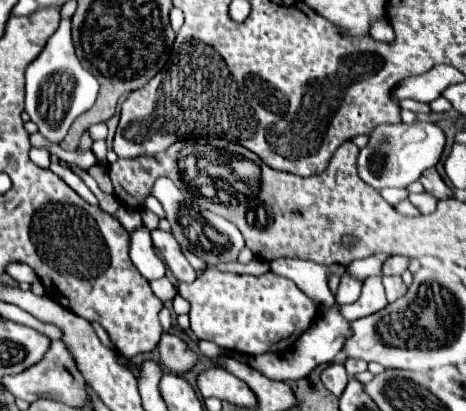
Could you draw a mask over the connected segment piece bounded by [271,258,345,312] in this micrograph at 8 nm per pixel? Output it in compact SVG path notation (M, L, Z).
M279 258L271 262L271 272L293 280L307 296L315 300L315 304L323 312L335 300L335 296L331 294L327 286L327 274L333 272L341 276L345 268L343 266L319 266L315 262L295 260L295 258Z

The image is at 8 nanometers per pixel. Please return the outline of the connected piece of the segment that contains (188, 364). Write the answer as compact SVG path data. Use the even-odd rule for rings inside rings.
M171 334L161 336L157 350L159 350L159 364L169 368L169 372L173 372L173 374L187 372L197 362L197 356L185 346L185 342Z

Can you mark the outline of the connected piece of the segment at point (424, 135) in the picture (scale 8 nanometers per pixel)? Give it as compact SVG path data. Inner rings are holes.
M411 122L411 124L379 124L371 130L367 146L359 150L359 176L371 188L381 190L387 186L405 188L415 182L423 170L435 166L445 148L445 134L437 124L431 122ZM381 154L381 156L375 156Z

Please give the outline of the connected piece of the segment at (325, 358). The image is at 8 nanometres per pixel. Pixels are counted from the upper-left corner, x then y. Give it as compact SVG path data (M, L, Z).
M333 304L327 312L323 312L313 326L309 328L309 332L301 334L301 342L297 342L295 352L285 352L285 356L273 356L273 354L261 354L261 356L251 356L249 358L249 366L259 370L263 376L267 376L269 380L299 380L309 376L309 372L313 368L317 368L319 364L331 364L335 360L335 356L343 350L345 340L353 334L351 324L347 318L341 316L339 312L339 304Z

